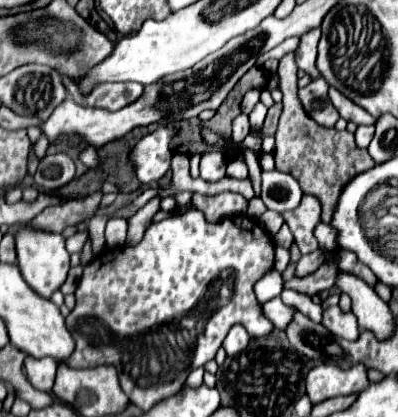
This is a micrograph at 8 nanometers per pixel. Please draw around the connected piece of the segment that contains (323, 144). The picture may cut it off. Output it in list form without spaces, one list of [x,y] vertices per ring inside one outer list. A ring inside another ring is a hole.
[[[289,52],[279,60],[279,90],[283,92],[283,112],[279,118],[279,128],[275,134],[275,164],[277,170],[293,174],[305,194],[313,194],[321,200],[323,206],[323,222],[331,222],[333,212],[337,208],[337,200],[345,184],[357,174],[375,166],[373,158],[367,150],[355,146],[355,138],[351,132],[337,132],[335,128],[323,128],[315,120],[311,120],[297,98],[297,64],[295,54]]]

